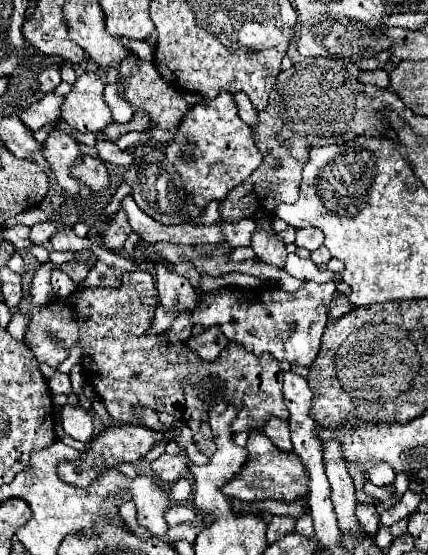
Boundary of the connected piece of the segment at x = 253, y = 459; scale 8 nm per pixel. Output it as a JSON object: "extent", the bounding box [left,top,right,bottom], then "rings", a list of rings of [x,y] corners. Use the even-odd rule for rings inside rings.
{"extent":[221,430,309,502],"rings":[[[251,430],[247,446],[249,456],[243,470],[221,490],[229,498],[237,498],[243,502],[257,502],[257,500],[277,500],[277,502],[295,502],[307,498],[309,494],[309,474],[305,464],[295,452],[283,452],[271,444],[271,440],[261,430]]]}

